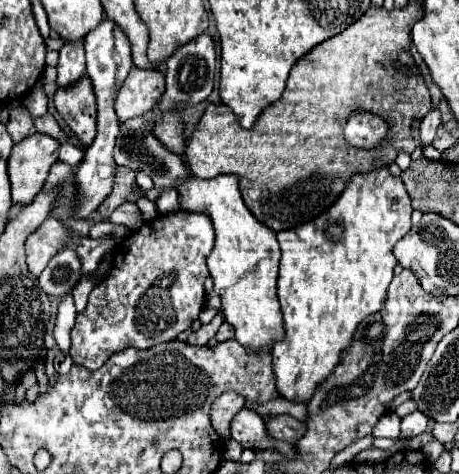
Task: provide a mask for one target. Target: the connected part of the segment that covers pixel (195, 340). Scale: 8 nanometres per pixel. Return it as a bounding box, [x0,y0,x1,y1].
[186,313,222,345]

